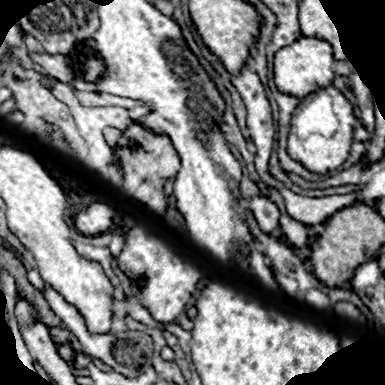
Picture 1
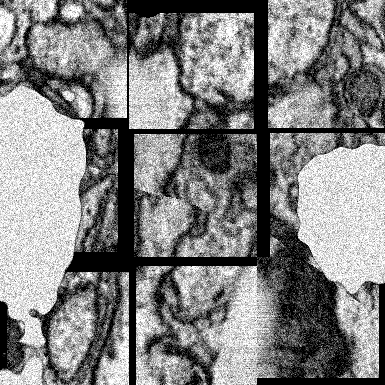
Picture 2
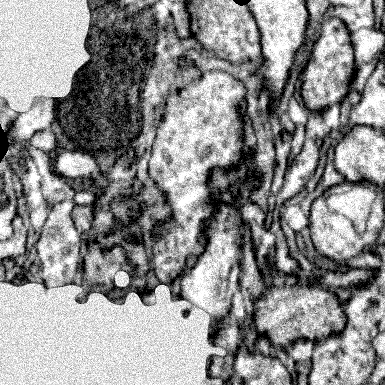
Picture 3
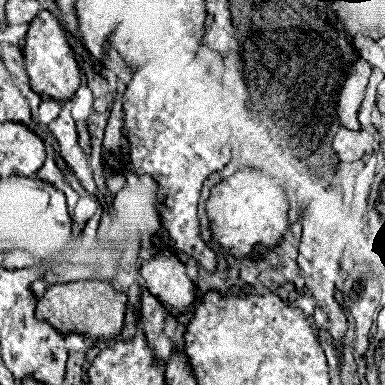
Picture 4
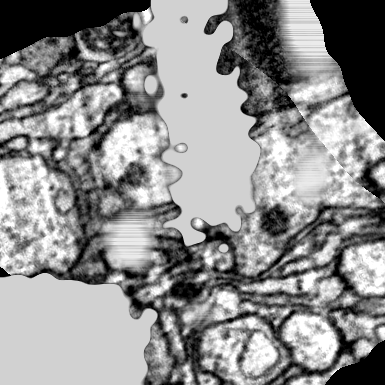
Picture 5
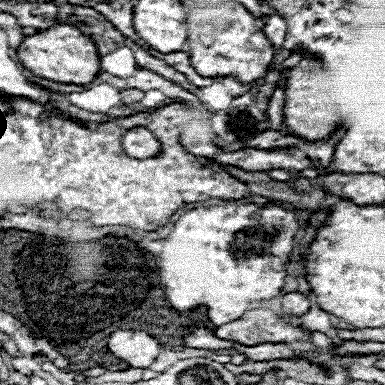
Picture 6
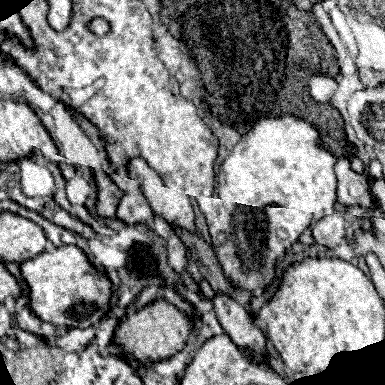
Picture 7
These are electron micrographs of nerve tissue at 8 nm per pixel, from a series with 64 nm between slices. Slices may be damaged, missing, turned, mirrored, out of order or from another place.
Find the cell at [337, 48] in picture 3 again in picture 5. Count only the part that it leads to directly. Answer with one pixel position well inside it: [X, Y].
[374, 269]

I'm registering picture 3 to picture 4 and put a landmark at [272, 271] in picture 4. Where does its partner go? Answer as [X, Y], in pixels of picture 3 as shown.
[106, 277]

